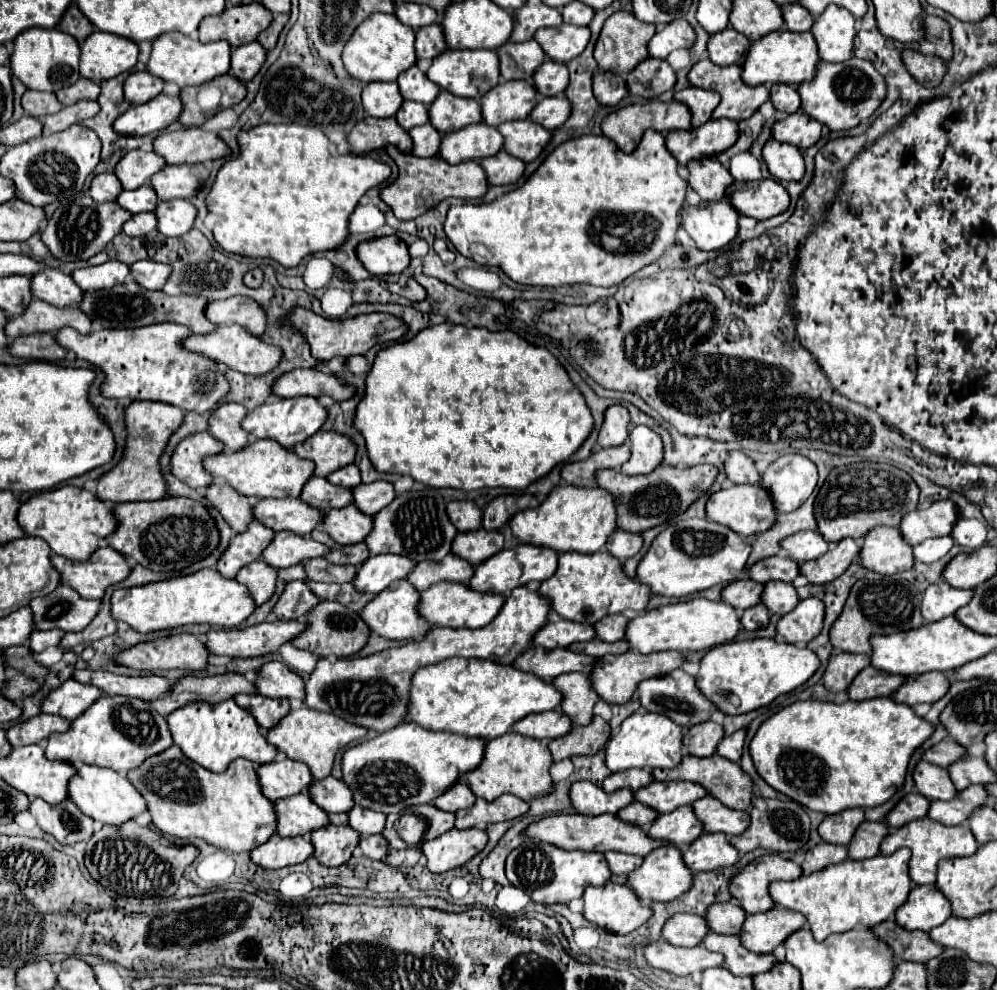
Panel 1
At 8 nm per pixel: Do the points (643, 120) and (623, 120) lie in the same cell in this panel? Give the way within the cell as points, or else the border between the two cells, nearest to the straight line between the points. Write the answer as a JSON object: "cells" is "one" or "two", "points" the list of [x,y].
{"cells":"one","points":[[634,111]]}

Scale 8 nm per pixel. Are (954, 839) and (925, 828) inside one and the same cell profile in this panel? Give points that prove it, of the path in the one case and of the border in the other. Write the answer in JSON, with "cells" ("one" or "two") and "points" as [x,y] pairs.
{"cells":"one","points":[[934,830]]}

